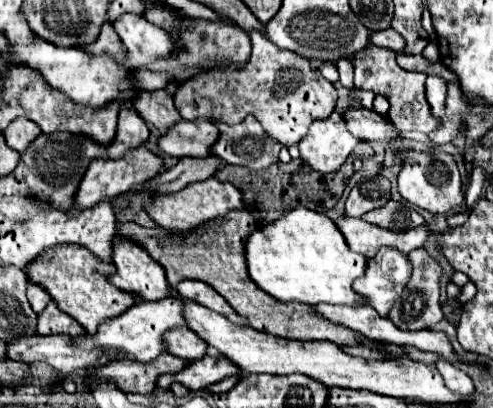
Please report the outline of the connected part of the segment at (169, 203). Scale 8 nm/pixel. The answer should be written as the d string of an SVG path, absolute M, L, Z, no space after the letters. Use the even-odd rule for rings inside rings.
M205 179L197 183L189 183L177 193L155 195L153 203L147 207L149 215L167 231L193 231L193 227L201 227L201 223L209 223L209 219L223 219L233 209L243 209L243 193L231 183L221 183L217 179Z

